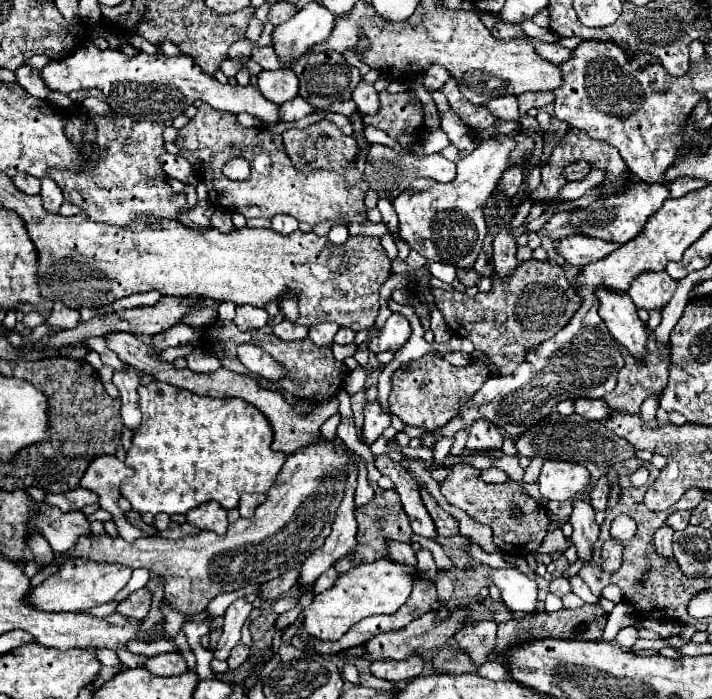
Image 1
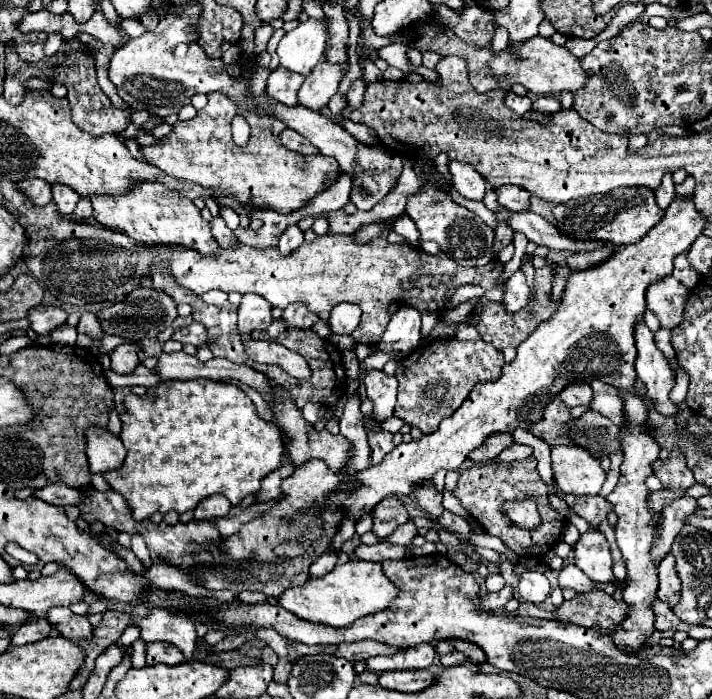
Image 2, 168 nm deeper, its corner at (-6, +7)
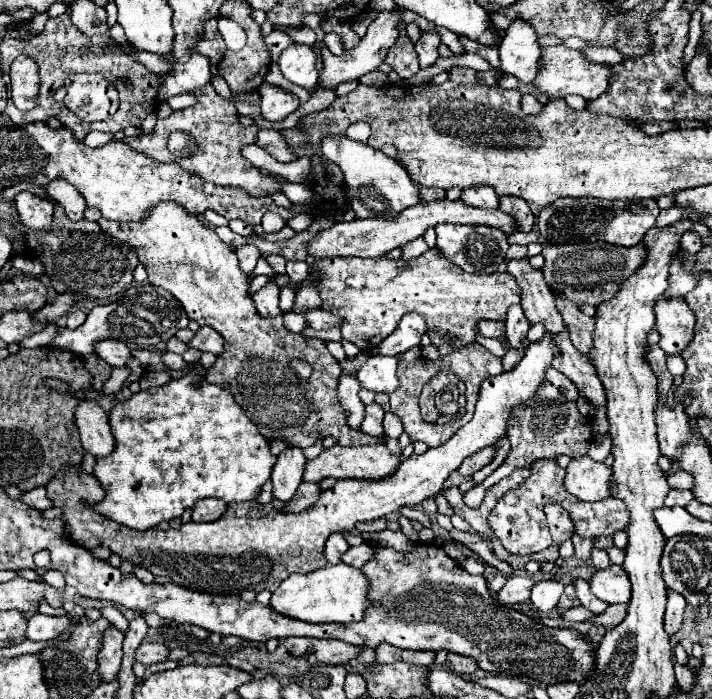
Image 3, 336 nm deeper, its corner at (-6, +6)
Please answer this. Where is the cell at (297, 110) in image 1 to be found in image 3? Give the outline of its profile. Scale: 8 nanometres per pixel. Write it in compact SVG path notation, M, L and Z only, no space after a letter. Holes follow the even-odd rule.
M394 8L394 10L382 10L374 22L368 26L366 36L360 40L360 44L352 50L345 51L342 55L336 56L326 46L320 48L322 52L322 70L318 74L318 84L316 90L336 90L338 84L342 82L350 82L350 80L358 80L360 76L376 70L382 62L386 52L390 50L390 46L396 42L398 38L398 24L402 22L402 8Z

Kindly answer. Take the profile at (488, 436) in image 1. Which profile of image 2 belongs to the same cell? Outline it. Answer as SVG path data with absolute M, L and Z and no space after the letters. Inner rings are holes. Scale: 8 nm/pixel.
M494 433L492 437L488 437L484 441L484 445L480 445L478 449L474 449L468 457L476 463L482 463L482 461L492 461L500 455L500 451L504 451L506 447L512 445L512 435L510 433Z

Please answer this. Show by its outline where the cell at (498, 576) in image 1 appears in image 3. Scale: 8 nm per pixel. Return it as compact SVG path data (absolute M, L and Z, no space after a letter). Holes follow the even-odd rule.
M542 580L542 582L536 582L532 586L532 596L530 596L530 602L534 604L536 610L540 612L550 612L560 596L562 596L562 590L564 590L564 584L556 582L556 580Z

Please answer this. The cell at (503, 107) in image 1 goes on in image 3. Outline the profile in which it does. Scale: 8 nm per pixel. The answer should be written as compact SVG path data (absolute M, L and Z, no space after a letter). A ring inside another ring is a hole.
M524 94L522 96L522 100L520 100L520 104L522 104L522 110L526 112L526 114L538 114L540 110L542 110L542 104L536 100L536 96L532 96L532 94Z

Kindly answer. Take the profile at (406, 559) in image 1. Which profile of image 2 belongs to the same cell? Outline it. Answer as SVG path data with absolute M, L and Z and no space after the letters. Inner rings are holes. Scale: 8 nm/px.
M360 543L354 549L354 559L362 561L386 561L386 559L402 559L408 555L408 549L404 545L392 545L392 543L376 543L376 545L364 545Z

